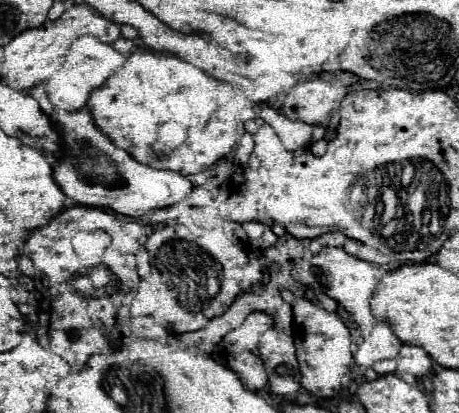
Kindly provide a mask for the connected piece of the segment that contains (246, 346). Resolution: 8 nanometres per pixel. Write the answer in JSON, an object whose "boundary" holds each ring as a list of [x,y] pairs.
{"boundary":[[[252,313],[240,327],[230,329],[222,339],[226,365],[234,369],[238,377],[242,377],[244,385],[250,391],[256,391],[268,383],[268,373],[258,349],[258,339],[270,325],[272,321],[266,313]]]}

